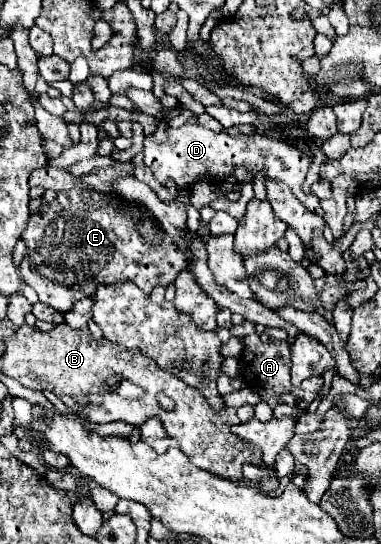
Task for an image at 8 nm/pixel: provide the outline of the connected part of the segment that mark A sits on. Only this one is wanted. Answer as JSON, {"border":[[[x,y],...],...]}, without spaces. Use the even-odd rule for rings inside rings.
{"border":[[[252,333],[252,335],[244,337],[244,343],[246,343],[246,349],[244,349],[244,353],[240,357],[240,365],[238,365],[240,377],[252,391],[256,391],[262,397],[262,401],[266,401],[272,409],[280,403],[288,403],[298,409],[306,409],[314,401],[316,393],[322,387],[322,377],[312,377],[312,379],[304,381],[300,387],[294,387],[290,383],[290,347],[286,341],[270,339],[268,343],[262,343],[260,335]]]}

